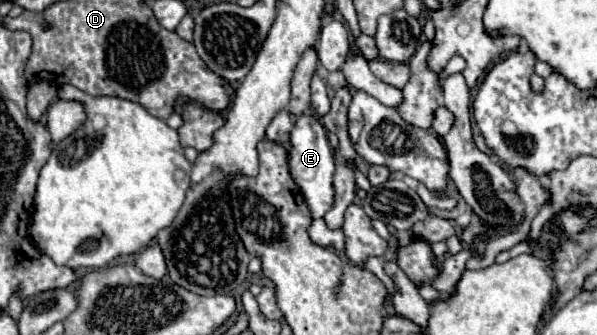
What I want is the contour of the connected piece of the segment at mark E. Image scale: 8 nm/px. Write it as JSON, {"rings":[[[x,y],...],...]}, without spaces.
{"rings":[[[302,115],[296,119],[294,129],[290,133],[290,173],[296,185],[300,187],[308,209],[312,211],[314,219],[324,217],[332,205],[334,205],[334,187],[332,187],[332,175],[334,175],[334,151],[330,147],[330,141],[326,137],[326,129],[320,125],[320,121],[312,115]]]}

